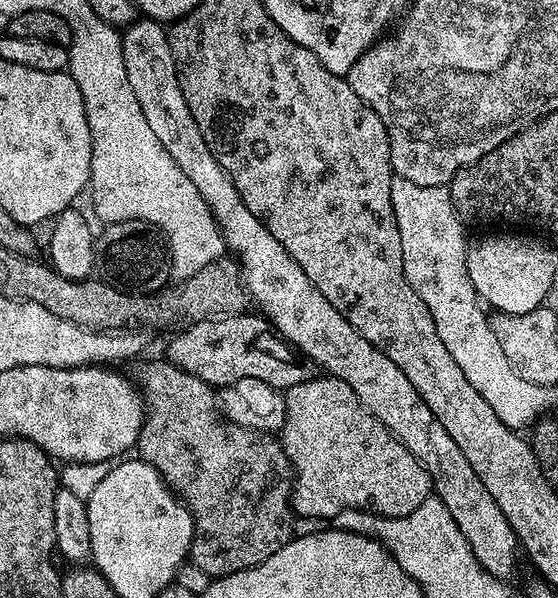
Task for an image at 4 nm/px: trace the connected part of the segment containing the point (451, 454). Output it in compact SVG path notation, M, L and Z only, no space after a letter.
M139 18L122 32L122 49L124 50L124 68L128 70L128 82L132 85L132 94L136 94L136 102L140 102L140 110L144 110L144 118L148 118L148 126L160 138L164 150L176 158L180 170L192 178L196 190L214 212L214 219L226 240L227 249L236 257L249 295L262 306L265 319L269 320L278 335L283 336L294 345L308 360L314 361L319 369L329 375L340 378L352 386L356 398L362 405L396 437L406 449L424 465L432 477L432 492L440 501L441 507L452 514L452 518L472 546L481 563L492 575L510 578L520 557L518 535L512 530L508 518L496 506L492 494L480 482L476 470L464 458L460 446L448 438L448 430L440 426L440 421L432 410L420 398L416 386L404 378L404 370L392 362L368 338L364 338L320 294L318 287L304 274L304 270L276 242L276 238L244 206L241 194L236 190L232 178L216 162L212 150L208 150L208 142L204 142L204 134L200 134L200 126L196 126L196 118L192 118L192 110L188 110L188 102L184 98L184 90L180 86L178 67L172 58L172 46L167 29L159 21Z

